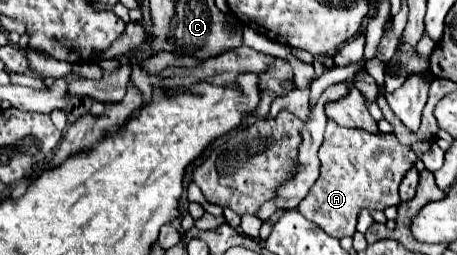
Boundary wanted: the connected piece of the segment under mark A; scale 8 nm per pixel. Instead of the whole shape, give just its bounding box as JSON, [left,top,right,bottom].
[299,122,415,238]

